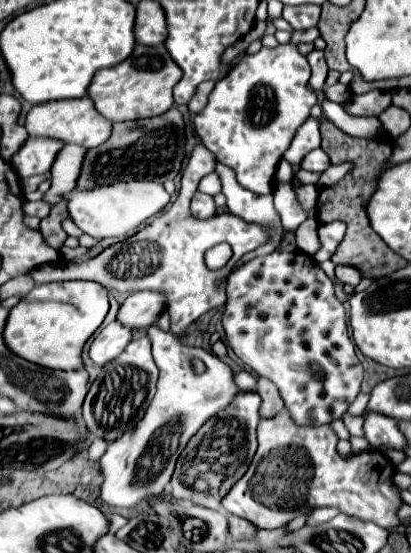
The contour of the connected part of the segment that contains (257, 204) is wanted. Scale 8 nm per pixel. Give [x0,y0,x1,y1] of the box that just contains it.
[215,164,285,262]

